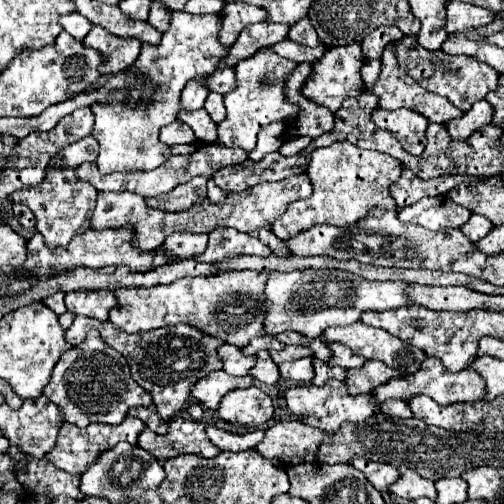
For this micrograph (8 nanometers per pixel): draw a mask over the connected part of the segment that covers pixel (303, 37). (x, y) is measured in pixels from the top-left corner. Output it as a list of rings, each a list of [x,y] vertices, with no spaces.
[[[302,18],[300,22],[296,22],[290,32],[288,32],[288,38],[298,42],[298,44],[304,44],[304,46],[318,46],[320,40],[316,36],[316,30],[312,28],[310,20],[308,18]]]

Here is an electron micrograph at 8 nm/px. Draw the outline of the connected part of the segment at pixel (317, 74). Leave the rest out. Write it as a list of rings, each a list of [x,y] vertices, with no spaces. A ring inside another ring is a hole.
[[[358,42],[350,44],[350,46],[326,48],[324,56],[313,64],[312,76],[302,86],[302,94],[308,100],[316,102],[318,106],[328,108],[334,114],[346,98],[358,96],[364,90],[364,82],[360,78],[362,64],[364,64],[364,56],[362,56],[362,48]]]

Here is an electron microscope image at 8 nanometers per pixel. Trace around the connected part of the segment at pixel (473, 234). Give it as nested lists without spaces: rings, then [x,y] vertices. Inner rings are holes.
[[[472,214],[470,220],[460,230],[464,232],[466,238],[470,238],[472,242],[478,242],[478,240],[482,240],[488,234],[488,230],[492,230],[492,222],[488,222],[486,216]]]

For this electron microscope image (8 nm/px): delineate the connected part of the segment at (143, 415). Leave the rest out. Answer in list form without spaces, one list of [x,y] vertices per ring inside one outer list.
[[[150,404],[148,408],[130,408],[130,410],[128,410],[128,416],[140,418],[140,420],[142,420],[152,432],[156,432],[156,434],[164,434],[164,432],[168,430],[168,424],[158,416],[154,404]]]

